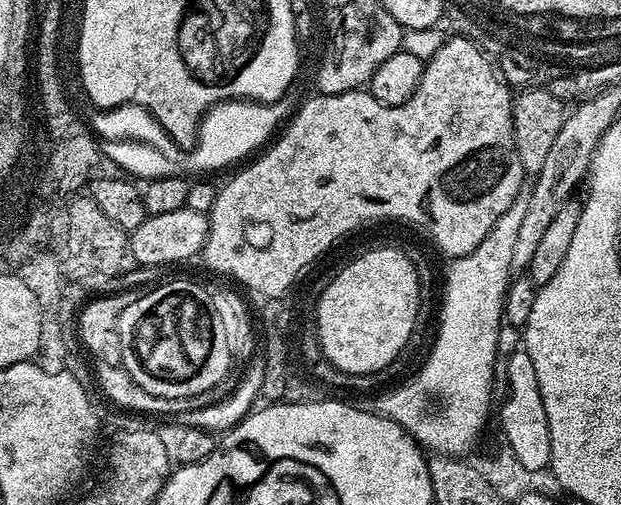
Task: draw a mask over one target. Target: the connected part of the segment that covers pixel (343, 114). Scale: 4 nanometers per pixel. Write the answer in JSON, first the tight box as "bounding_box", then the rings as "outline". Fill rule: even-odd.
{"bounding_box":[202,38,526,300],"outline":[[[445,38],[441,47],[432,54],[432,58],[425,62],[424,72],[412,96],[397,107],[382,105],[364,89],[337,95],[317,94],[315,98],[305,107],[303,104],[292,115],[290,122],[283,128],[284,136],[278,141],[276,139],[264,151],[269,150],[261,159],[253,158],[251,160],[253,163],[245,171],[238,172],[225,187],[221,186],[217,190],[216,200],[208,215],[210,229],[202,252],[205,265],[220,275],[229,275],[230,278],[237,279],[242,286],[264,295],[265,300],[287,296],[289,294],[287,291],[295,285],[296,278],[303,273],[304,267],[310,266],[319,255],[326,254],[335,239],[350,234],[355,227],[360,227],[371,219],[401,219],[404,223],[413,223],[414,226],[428,231],[429,237],[436,242],[436,247],[442,254],[452,259],[461,259],[463,255],[482,245],[486,233],[494,229],[494,221],[498,221],[498,217],[502,217],[502,213],[506,213],[506,209],[510,209],[510,205],[521,198],[520,186],[526,179],[526,172],[522,161],[519,160],[518,149],[515,145],[515,129],[512,124],[514,95],[509,84],[498,74],[493,60],[481,50],[479,44],[472,42],[471,39]]]}

